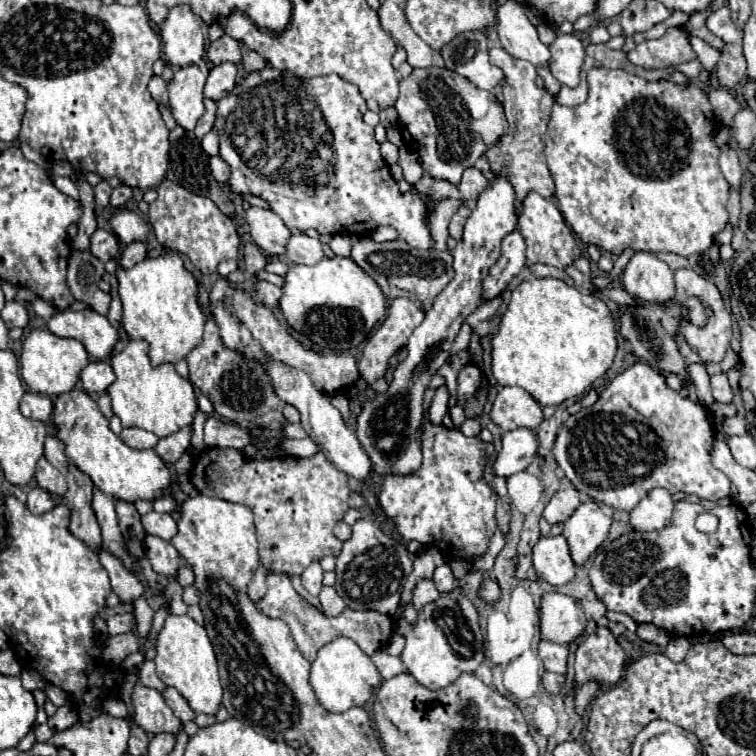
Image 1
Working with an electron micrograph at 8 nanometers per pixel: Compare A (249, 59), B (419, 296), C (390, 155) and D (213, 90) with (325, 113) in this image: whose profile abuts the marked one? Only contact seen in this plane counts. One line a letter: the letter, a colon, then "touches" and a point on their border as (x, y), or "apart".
A: touches (257, 70)
B: touches (414, 247)
C: touches (381, 156)
D: touches (229, 91)

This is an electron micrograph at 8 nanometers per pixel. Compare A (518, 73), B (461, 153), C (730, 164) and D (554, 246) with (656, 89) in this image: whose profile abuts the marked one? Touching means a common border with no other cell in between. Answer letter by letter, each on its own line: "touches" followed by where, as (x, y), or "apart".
A: touches (544, 151)
B: apart
C: touches (720, 168)
D: touches (565, 221)

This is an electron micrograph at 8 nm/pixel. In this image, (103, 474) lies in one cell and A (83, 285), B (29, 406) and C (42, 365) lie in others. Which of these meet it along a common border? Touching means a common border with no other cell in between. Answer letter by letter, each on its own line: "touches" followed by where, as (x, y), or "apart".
A: apart
B: touches (51, 411)
C: touches (65, 392)

